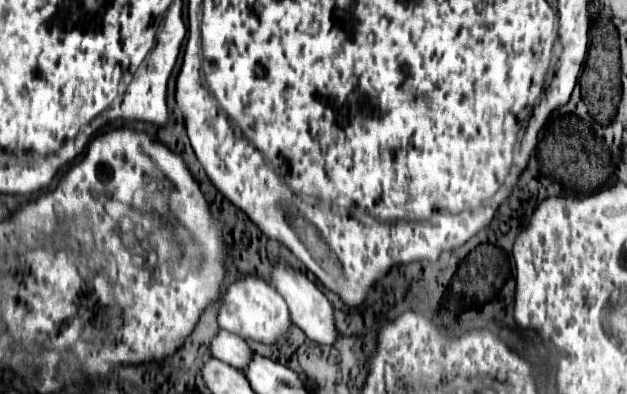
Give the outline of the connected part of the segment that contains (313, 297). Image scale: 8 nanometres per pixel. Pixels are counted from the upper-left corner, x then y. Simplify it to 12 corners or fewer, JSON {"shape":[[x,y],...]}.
{"shape":[[277,263],[273,287],[293,323],[315,343],[335,345],[329,299],[301,271]]}

